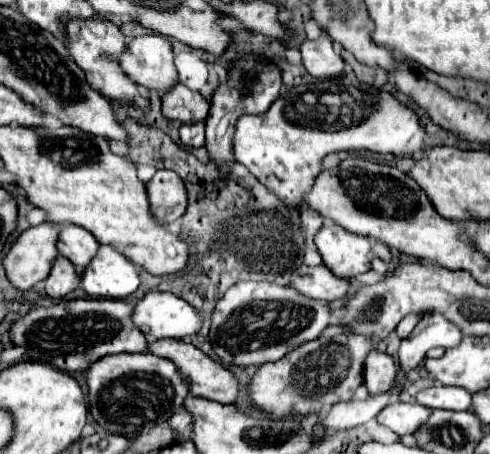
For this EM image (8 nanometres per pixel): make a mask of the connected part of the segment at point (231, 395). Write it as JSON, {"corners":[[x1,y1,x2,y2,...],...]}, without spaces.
{"corners":[[171,338,161,340,161,342,149,342,147,352,171,360,177,366,177,370,181,370,181,376,185,378,185,386,189,386,189,382,191,382,189,390,191,390,193,396,215,400,215,402,221,402,221,404,233,404,235,402,235,398,237,398,237,378,227,368,223,368,221,364,217,364,209,356,205,356,191,342,185,342,185,340,177,342,175,338,173,340]]}

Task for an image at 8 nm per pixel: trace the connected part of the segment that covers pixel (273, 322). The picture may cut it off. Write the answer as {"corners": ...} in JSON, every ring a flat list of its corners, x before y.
{"corners":[[237,282,231,286,225,296,217,302,213,314,211,314,211,330,209,330,209,342,213,352,221,358,225,364,237,364,237,366,261,366,265,362,277,362,303,342,315,340,321,336,321,332,329,326,329,306,325,302,317,302,311,298,301,296,297,290,289,286,275,286,269,282]]}

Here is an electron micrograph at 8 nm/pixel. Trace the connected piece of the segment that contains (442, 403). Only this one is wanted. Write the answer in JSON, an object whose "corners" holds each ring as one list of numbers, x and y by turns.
{"corners":[[435,384,431,388,423,388,417,394,417,402,431,408,431,410,437,410,437,408,443,408,443,410,471,410,471,394,463,388,457,388,457,386]]}

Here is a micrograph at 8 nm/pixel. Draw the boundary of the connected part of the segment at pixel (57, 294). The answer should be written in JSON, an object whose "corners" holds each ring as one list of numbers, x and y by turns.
{"corners":[[59,254,57,262,53,262,53,270,49,272,49,278,45,278,45,292,53,300,61,300,79,286,79,280,81,276,77,274,75,266,65,256]]}

